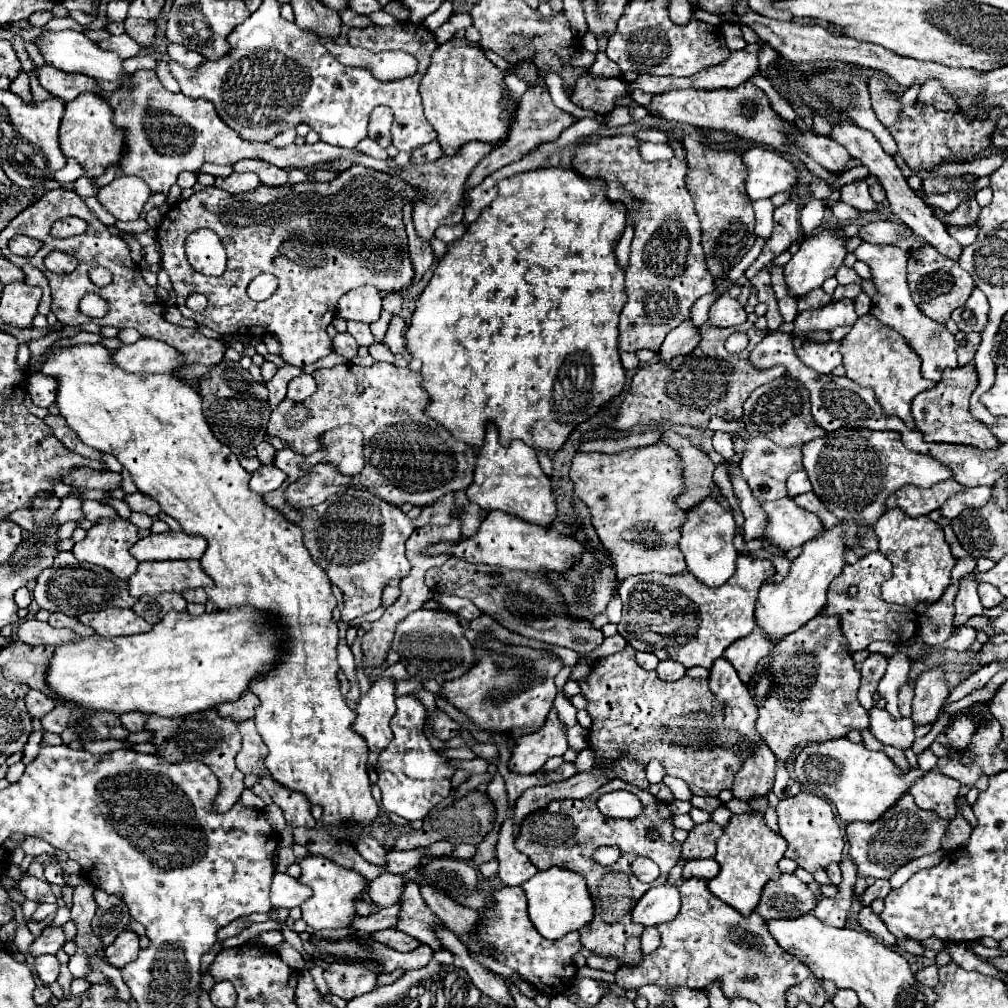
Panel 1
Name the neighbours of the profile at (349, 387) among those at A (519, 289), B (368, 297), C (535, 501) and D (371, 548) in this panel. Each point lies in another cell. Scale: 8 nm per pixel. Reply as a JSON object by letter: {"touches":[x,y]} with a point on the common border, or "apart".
{"A":{"touches":[437,420]},"B":"apart","C":{"touches":[474,470]},"D":{"touches":[288,503]}}

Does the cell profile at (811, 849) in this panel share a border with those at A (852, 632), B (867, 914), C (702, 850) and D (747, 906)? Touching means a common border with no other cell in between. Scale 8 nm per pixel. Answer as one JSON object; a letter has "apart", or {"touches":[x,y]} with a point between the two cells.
{"A":"apart","B":"apart","C":"apart","D":{"touches":[784,840]}}

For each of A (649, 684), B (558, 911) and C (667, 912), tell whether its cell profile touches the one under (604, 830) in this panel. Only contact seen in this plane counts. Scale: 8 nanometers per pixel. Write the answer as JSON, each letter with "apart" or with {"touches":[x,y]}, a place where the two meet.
{"A":{"touches":[630,782]},"B":{"touches":[586,888]},"C":{"touches":[638,901]}}

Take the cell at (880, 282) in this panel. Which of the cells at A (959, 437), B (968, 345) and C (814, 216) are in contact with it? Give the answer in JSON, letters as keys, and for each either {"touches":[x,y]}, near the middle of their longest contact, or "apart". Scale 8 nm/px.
{"A":{"touches":[945,369]},"B":{"touches":[955,350]},"C":"apart"}

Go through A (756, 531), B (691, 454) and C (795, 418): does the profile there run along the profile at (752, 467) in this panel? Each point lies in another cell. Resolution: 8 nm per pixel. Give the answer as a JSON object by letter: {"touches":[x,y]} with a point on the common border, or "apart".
{"A":{"touches":[748,486]},"B":"apart","C":{"touches":[775,442]}}

